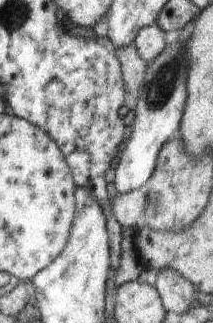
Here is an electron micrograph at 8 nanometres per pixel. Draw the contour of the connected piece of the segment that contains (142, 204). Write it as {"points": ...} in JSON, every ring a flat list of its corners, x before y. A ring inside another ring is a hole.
{"points":[[145,187,120,195,117,191,111,196,112,215,121,226,134,228,142,224,144,209,146,209]]}

